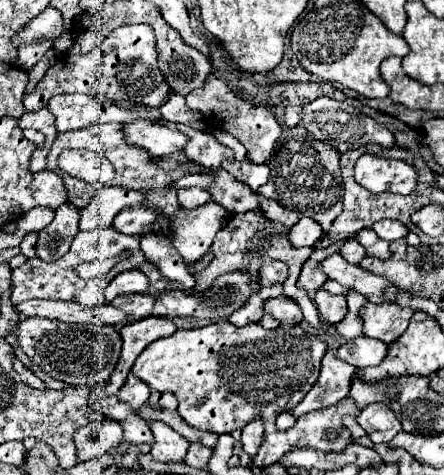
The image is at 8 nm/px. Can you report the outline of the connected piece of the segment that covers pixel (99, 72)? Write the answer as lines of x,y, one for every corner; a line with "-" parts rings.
147,24
121,26
113,30
101,46
81,56
63,56
55,66
47,70
37,88
23,98
23,106
27,112
35,112
43,108
53,96
59,94
89,94
101,96
101,100
129,100
145,106
161,106
165,96
169,94
169,86
165,84
159,68
157,68
157,50
155,50
155,34

